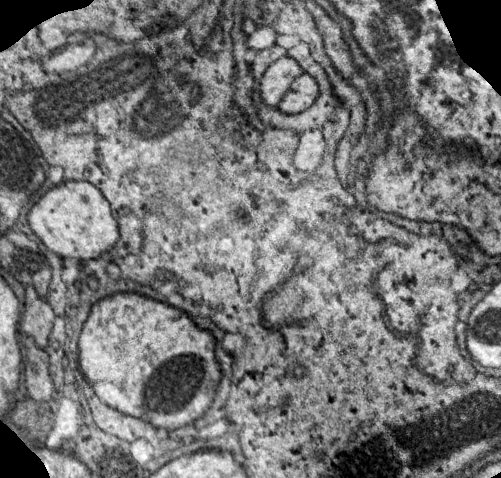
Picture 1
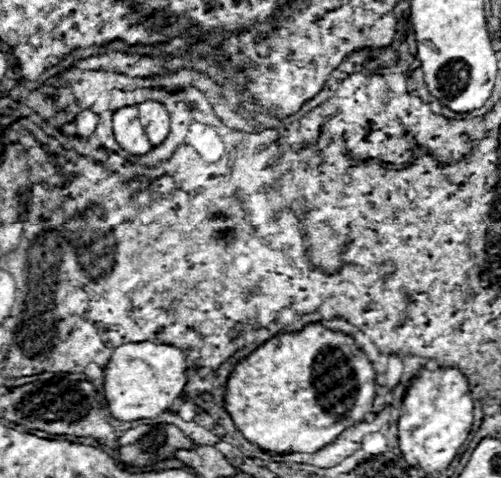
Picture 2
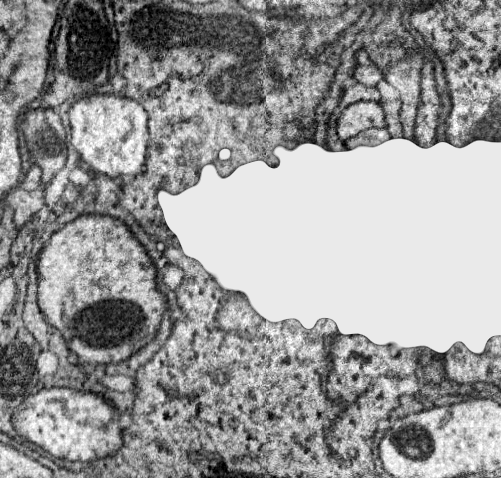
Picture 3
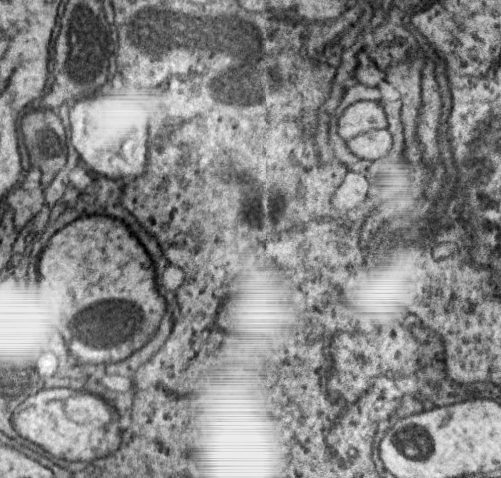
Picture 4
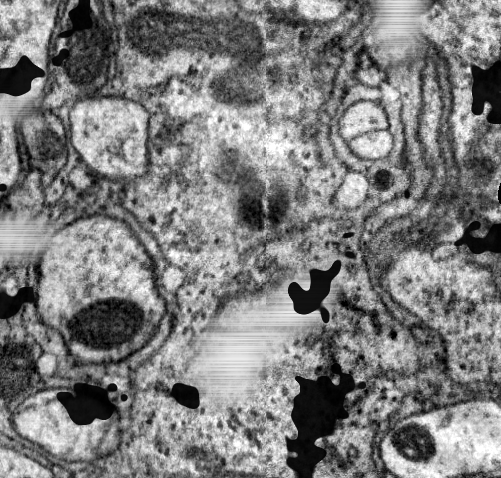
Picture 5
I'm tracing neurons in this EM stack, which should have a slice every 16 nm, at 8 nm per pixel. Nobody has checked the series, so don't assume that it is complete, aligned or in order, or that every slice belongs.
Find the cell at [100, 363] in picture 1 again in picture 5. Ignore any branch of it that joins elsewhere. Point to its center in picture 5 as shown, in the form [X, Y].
[97, 289]

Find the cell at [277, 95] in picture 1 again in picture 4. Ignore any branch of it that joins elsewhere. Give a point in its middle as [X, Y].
[360, 117]

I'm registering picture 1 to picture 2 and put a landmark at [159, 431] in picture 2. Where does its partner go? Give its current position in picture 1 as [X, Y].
[39, 262]

